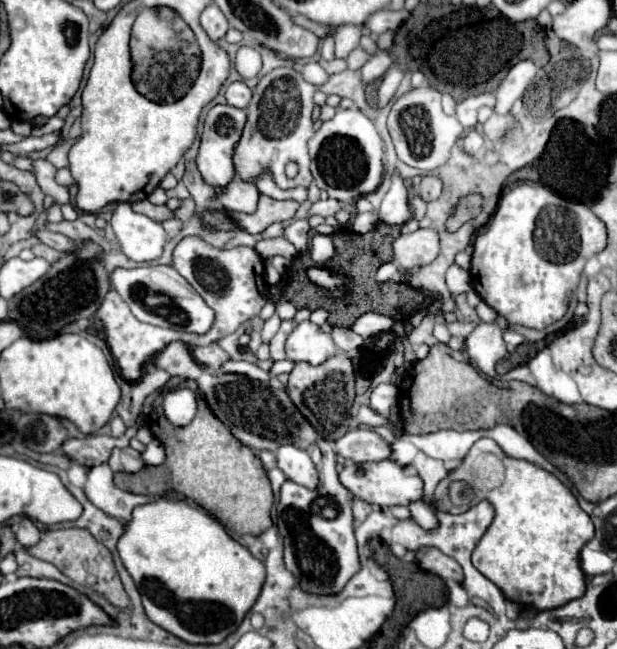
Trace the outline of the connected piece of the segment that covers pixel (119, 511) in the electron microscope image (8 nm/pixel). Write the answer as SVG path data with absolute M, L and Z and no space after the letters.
M101 463L101 465L95 465L89 469L85 495L105 515L119 519L121 523L131 521L131 511L137 505L145 505L145 503L155 501L155 497L151 497L151 495L135 495L135 493L115 487L113 485L113 471L109 469L107 463Z

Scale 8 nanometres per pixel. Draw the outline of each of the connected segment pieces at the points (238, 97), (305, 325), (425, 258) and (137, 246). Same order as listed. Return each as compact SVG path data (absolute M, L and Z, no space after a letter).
M233 81L233 83L229 83L229 87L227 87L227 91L225 91L227 103L233 105L233 107L241 107L241 109L249 105L251 95L253 95L251 89L249 89L245 83L241 83L241 81Z
M301 321L295 325L293 333L287 337L285 349L287 359L295 363L307 361L311 365L319 365L337 353L337 345L331 335L321 331L321 327L311 321Z
M417 229L407 235L399 235L393 243L395 263L403 269L429 265L439 253L439 235L431 229Z
M117 203L111 227L117 235L121 251L137 263L159 259L171 241L161 223L149 219L147 215L135 213L129 203Z

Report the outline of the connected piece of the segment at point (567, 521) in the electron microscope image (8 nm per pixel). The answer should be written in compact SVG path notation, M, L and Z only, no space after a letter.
M485 437L479 439L471 447L463 463L437 485L431 501L431 505L437 511L449 511L449 513L463 511L463 507L453 505L453 501L449 499L449 483L453 481L465 481L475 491L477 501L487 499L495 507L495 519L487 529L487 533L481 537L481 543L477 543L471 561L487 579L491 579L503 591L503 595L509 601L523 603L527 611L543 611L561 607L573 599L579 599L585 593L587 585L585 585L585 573L579 567L579 551L593 539L591 517L579 507L571 489L565 487L553 473L545 471L539 465L533 465L531 461L505 455L505 451L493 439Z

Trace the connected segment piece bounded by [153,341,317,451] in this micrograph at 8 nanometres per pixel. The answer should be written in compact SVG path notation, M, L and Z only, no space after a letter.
M171 343L167 345L159 355L155 355L153 365L167 371L169 375L177 375L181 379L193 379L199 383L201 395L205 395L209 407L213 413L231 427L233 435L251 447L253 451L277 451L281 445L293 443L299 449L309 449L317 441L317 431L301 415L301 411L295 407L287 391L275 391L263 383L251 381L245 375L223 375L223 373L209 373L207 367L195 363L185 343Z

